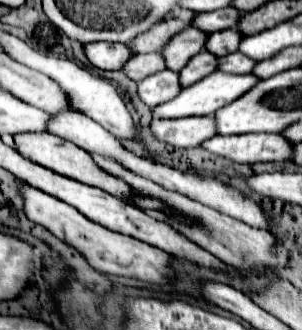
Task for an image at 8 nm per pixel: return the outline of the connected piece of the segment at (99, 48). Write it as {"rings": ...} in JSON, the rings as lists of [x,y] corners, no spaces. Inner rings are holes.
{"rings":[[[89,43],[85,53],[99,69],[121,69],[133,57],[133,49],[125,43]]]}

